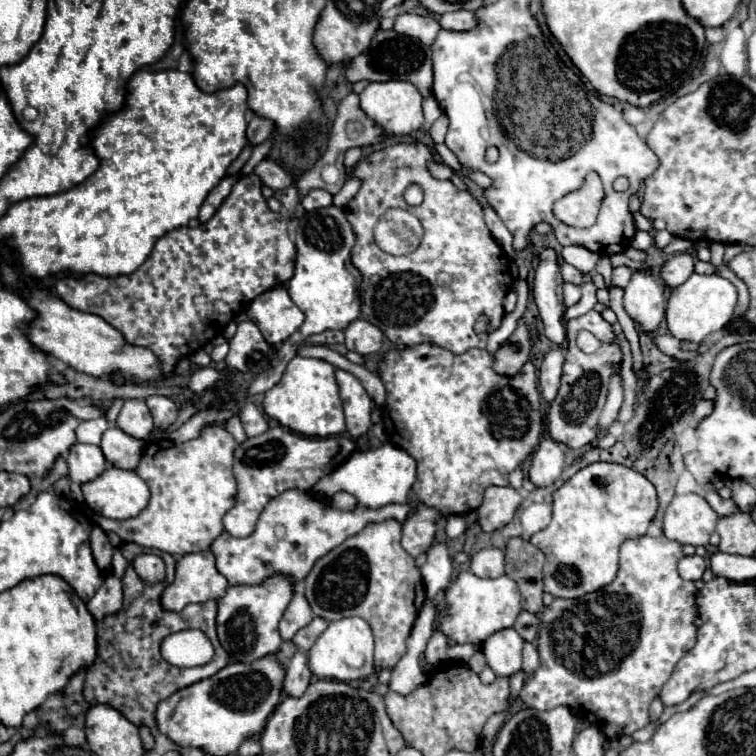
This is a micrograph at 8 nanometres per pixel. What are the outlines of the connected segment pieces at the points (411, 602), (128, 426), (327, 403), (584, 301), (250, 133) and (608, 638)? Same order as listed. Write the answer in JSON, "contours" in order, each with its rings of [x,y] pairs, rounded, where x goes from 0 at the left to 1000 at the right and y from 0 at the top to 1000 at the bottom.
{"contours":[[[[528,688],[491,690],[475,706],[422,738],[403,765],[403,791],[414,812],[433,823],[456,815],[480,817],[496,841],[496,881],[515,886],[538,862],[538,841],[562,794],[557,759],[530,722],[530,704],[533,693]]],[[[165,529],[155,553],[155,566],[173,574],[176,579],[194,582],[202,569],[202,553],[192,529]]],[[[390,471],[374,495],[374,500],[351,519],[348,542],[356,553],[364,553],[372,563],[403,574],[403,577],[443,577],[456,571],[454,534],[448,526],[448,511],[443,503],[443,484],[422,474]]],[[[782,373],[769,376],[769,381],[771,381],[769,397],[766,397],[761,405],[755,405],[755,407],[750,407],[750,410],[745,413],[745,423],[747,423],[747,426],[755,423],[755,421],[769,418],[769,415],[774,415],[774,413],[779,413],[779,410],[790,402],[790,394],[787,394],[787,384],[790,384],[790,381],[787,381]]],[[[335,153],[329,167],[327,167],[327,183],[329,183],[332,190],[345,190],[361,175],[364,175],[364,161],[345,156],[345,153]]],[[[848,709],[848,712],[840,712],[840,714],[829,714],[824,717],[821,722],[821,743],[819,743],[819,757],[813,762],[813,767],[808,772],[803,772],[800,778],[795,780],[787,780],[782,786],[774,786],[769,791],[761,791],[761,794],[747,794],[747,791],[734,791],[729,802],[721,804],[718,815],[716,815],[716,833],[713,833],[713,844],[710,844],[710,860],[713,860],[713,884],[694,899],[689,915],[687,915],[687,923],[700,934],[700,937],[708,937],[708,939],[729,939],[734,934],[753,934],[758,942],[763,944],[771,944],[782,958],[792,960],[798,966],[798,971],[803,976],[819,976],[824,971],[837,971],[843,966],[848,966],[851,960],[858,958],[858,934],[861,934],[861,926],[872,918],[874,907],[885,899],[893,878],[919,854],[919,841],[922,841],[922,831],[919,831],[919,817],[925,815],[925,807],[922,807],[922,778],[917,770],[906,770],[898,759],[896,759],[896,743],[903,738],[903,730],[901,730],[901,720],[898,717],[890,717],[880,709],[869,709],[869,712],[861,712],[861,709]]]]}

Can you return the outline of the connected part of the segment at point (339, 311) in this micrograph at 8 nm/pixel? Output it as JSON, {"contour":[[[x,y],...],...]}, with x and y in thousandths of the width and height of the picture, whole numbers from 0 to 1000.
{"contour":[[[433,272],[411,280],[417,283],[403,283],[393,299],[390,365],[380,378],[385,397],[403,415],[403,426],[396,434],[396,447],[401,450],[411,442],[422,442],[435,434],[456,437],[478,415],[478,360],[464,347],[470,310],[456,288],[456,280],[446,272]]]}

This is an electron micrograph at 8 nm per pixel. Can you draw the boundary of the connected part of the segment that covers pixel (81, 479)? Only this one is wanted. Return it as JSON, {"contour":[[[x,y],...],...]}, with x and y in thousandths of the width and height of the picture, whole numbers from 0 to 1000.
{"contour":[[[97,587],[89,603],[91,632],[102,640],[126,635],[142,619],[142,608],[131,590],[123,587]]]}

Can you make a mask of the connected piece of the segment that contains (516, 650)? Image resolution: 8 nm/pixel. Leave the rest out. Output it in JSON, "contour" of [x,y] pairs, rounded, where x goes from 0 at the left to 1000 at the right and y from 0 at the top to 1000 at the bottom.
{"contour":[[[665,831],[642,847],[639,865],[657,894],[676,894],[689,884],[692,849],[681,831]]]}

